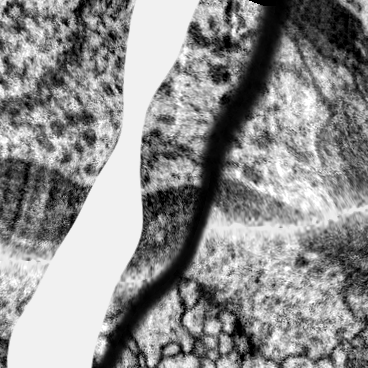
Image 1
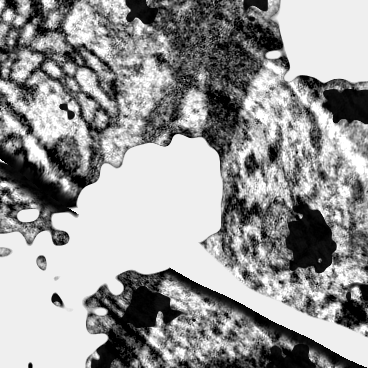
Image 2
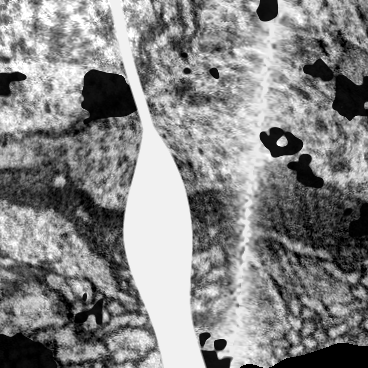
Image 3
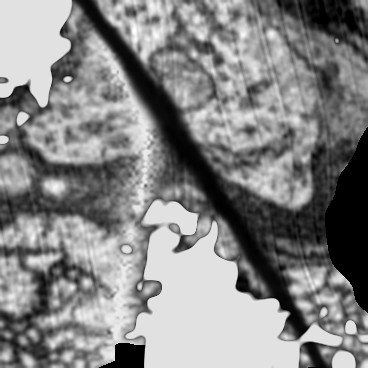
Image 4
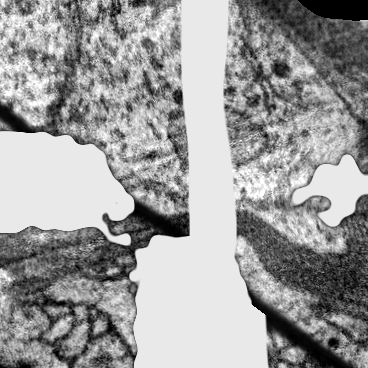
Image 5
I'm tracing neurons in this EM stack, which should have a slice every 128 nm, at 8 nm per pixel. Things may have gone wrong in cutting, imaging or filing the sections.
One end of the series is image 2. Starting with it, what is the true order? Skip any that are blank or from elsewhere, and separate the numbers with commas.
2, 1, 5, 4, 3

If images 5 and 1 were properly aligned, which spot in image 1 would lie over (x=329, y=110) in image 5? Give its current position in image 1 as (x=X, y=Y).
(x=294, y=86)

